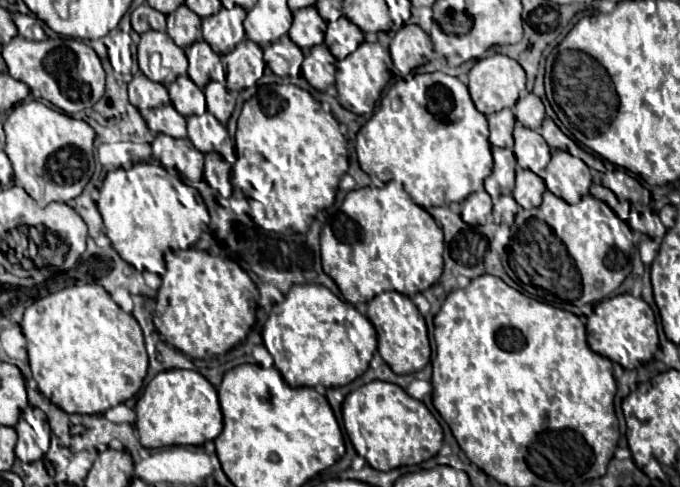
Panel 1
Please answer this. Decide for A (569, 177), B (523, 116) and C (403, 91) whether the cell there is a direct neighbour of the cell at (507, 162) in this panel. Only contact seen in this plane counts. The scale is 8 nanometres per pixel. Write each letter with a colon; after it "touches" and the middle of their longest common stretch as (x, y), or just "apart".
A: apart
B: apart
C: touches (491, 169)

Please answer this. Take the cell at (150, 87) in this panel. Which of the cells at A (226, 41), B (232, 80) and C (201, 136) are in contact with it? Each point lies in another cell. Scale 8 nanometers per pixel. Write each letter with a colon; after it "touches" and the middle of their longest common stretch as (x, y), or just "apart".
A: apart
B: apart
C: apart

